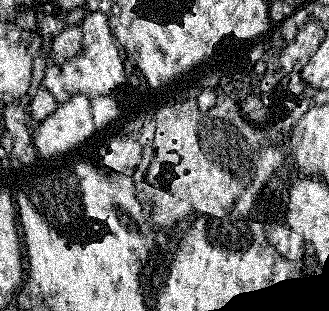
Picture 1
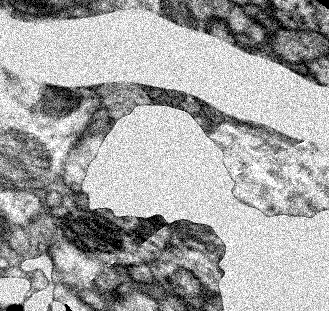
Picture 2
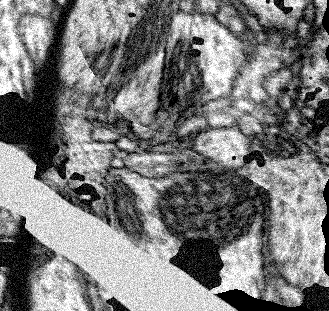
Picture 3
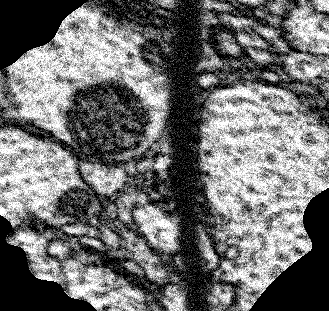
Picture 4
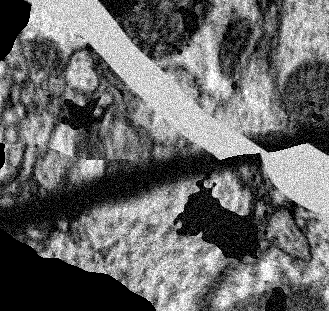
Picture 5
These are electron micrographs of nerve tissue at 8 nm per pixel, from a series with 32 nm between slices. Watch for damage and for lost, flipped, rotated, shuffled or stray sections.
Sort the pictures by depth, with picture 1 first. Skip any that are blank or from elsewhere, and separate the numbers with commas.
1, 4, 2, 5, 3

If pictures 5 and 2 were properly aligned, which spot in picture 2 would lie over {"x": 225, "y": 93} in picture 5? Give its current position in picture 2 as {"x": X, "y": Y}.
{"x": 92, "y": 101}

